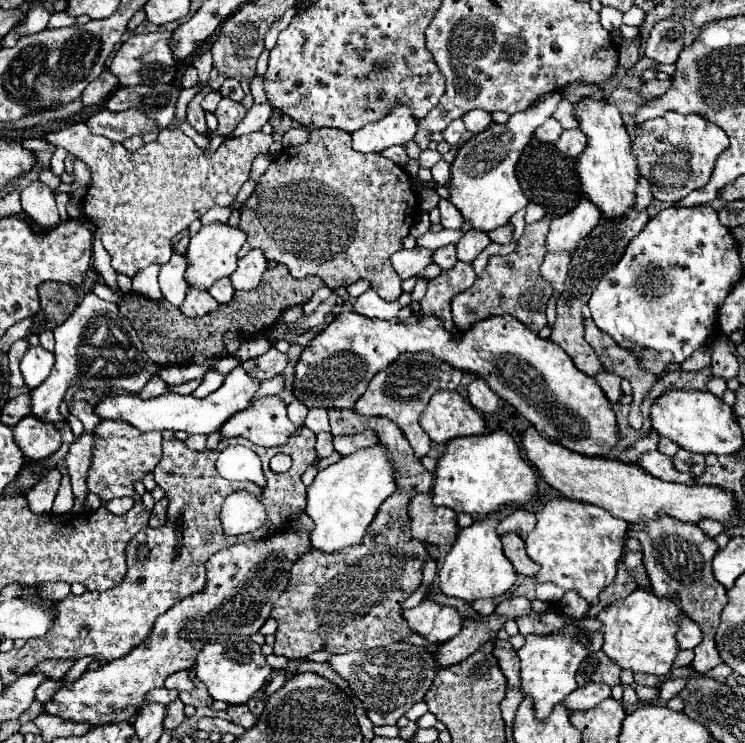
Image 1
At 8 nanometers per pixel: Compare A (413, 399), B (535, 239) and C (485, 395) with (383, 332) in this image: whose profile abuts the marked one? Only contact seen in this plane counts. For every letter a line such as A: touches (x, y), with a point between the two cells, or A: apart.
A: touches (380, 371)
B: touches (498, 315)
C: touches (489, 386)

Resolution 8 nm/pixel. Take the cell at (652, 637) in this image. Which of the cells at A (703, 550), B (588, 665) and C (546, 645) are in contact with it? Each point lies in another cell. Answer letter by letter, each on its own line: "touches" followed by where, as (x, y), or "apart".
A: touches (670, 599)
B: touches (611, 658)
C: touches (601, 631)

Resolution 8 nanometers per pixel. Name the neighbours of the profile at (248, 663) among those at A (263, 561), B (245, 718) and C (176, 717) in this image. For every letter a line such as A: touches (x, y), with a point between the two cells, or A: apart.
A: touches (203, 648)
B: touches (238, 703)
C: apart

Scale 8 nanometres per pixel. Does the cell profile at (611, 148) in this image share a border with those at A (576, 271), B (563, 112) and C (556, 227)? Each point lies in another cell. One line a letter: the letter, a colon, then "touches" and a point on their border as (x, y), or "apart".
A: touches (618, 215)
B: touches (576, 117)
C: touches (594, 204)

